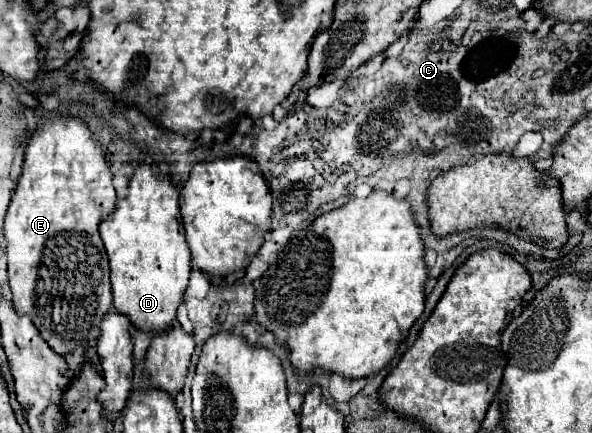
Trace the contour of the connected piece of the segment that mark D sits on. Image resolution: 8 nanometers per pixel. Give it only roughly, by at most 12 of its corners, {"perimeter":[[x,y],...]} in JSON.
{"perimeter":[[140,162],[100,222],[114,308],[172,326],[190,276],[180,192]]}

